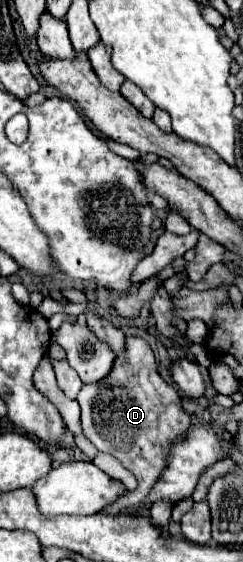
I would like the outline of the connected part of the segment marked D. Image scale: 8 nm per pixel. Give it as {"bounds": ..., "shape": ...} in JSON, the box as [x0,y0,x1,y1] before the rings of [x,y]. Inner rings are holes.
{"bounds":[77,337,193,515],"shape":[[[127,337],[125,349],[125,355],[115,359],[113,371],[99,383],[83,385],[77,397],[81,405],[81,427],[87,439],[99,451],[119,459],[139,481],[137,489],[125,492],[115,503],[107,505],[107,509],[99,511],[103,515],[135,509],[145,499],[159,477],[157,473],[161,473],[165,465],[171,441],[185,433],[193,421],[193,415],[183,409],[183,399],[177,389],[159,377],[147,341],[141,337]]]}

